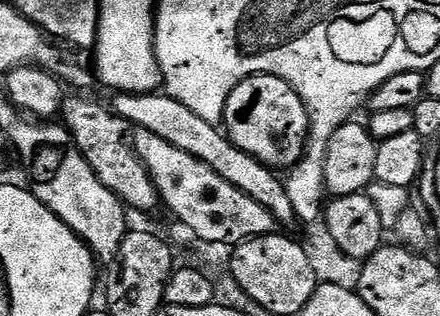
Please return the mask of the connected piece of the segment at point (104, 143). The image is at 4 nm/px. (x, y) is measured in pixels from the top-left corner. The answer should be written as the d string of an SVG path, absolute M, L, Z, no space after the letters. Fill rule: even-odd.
M65 99L62 109L62 124L72 135L76 148L84 155L86 162L98 174L102 186L106 186L129 209L152 212L161 207L161 198L151 174L139 158L130 135L130 126L112 111L111 107L99 104L96 100Z

